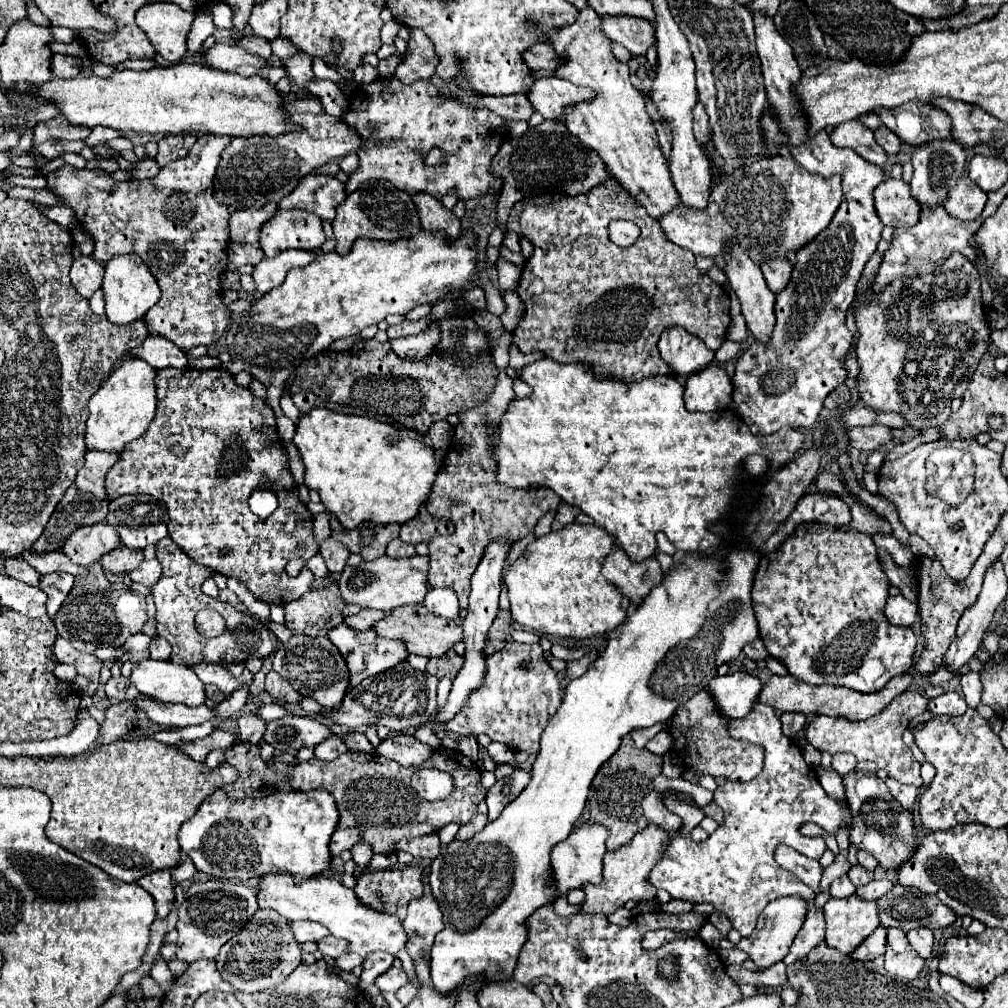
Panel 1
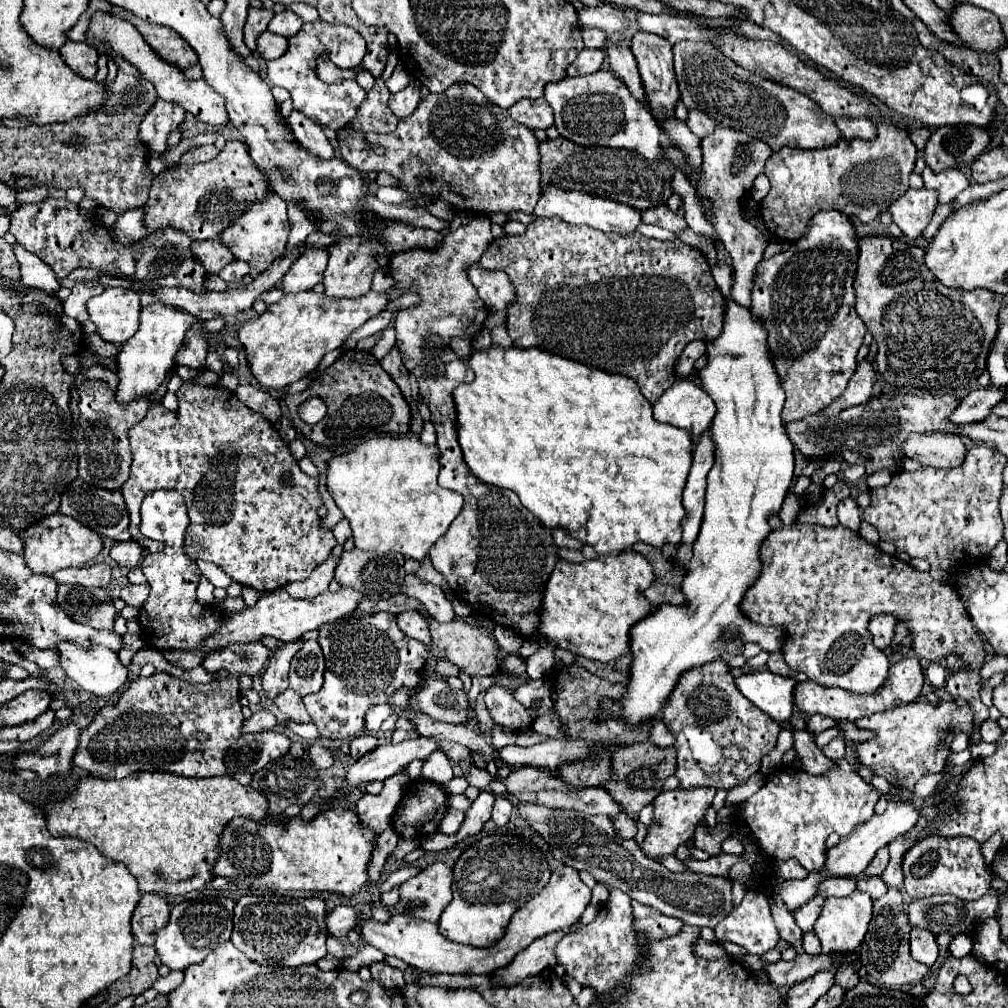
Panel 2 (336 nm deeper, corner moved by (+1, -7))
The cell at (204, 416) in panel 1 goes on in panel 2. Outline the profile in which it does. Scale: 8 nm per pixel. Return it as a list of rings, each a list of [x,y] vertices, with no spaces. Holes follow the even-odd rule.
[[[186,381],[176,391],[176,397],[176,411],[166,409],[162,401],[152,401],[146,417],[128,433],[132,445],[132,467],[128,481],[120,491],[130,513],[132,537],[150,553],[164,549],[160,541],[146,539],[140,533],[140,503],[148,491],[176,489],[188,503],[190,525],[184,541],[184,553],[190,559],[200,557],[204,561],[212,561],[222,567],[222,571],[236,583],[252,587],[260,593],[276,591],[278,587],[286,587],[292,581],[304,581],[336,545],[332,531],[320,529],[320,517],[316,513],[322,505],[318,495],[318,479],[308,477],[298,467],[296,457],[288,449],[288,441],[278,435],[272,423],[264,415],[244,407],[232,395],[232,391]],[[284,473],[290,473],[292,485],[282,481]]]

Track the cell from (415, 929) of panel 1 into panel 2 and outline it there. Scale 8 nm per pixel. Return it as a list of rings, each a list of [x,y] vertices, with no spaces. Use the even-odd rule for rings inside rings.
[[[434,863],[422,869],[416,877],[410,877],[400,885],[400,897],[406,901],[422,901],[422,909],[406,913],[414,919],[438,923],[444,907],[452,901],[452,869],[446,863]]]

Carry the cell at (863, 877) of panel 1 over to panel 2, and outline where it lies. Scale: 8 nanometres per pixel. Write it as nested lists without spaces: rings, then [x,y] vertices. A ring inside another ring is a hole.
[[[830,877],[828,881],[822,881],[822,885],[818,887],[818,895],[822,897],[846,897],[850,893],[854,893],[856,889],[856,879],[850,877]]]

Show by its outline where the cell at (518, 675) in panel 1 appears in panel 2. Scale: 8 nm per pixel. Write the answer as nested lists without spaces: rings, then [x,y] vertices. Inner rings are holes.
[[[492,685],[486,691],[486,707],[496,725],[508,727],[512,731],[524,731],[532,727],[530,711],[514,699],[512,691],[500,685]]]

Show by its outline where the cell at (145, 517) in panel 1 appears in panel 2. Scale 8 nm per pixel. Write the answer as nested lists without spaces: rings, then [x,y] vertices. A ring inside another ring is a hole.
[[[130,539],[130,541],[116,541],[112,545],[110,555],[122,567],[136,567],[140,563],[142,555],[144,555],[144,549],[142,549],[142,545],[134,543],[134,539]]]

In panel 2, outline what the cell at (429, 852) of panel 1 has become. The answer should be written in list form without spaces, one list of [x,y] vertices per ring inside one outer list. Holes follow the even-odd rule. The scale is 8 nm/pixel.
[[[246,895],[234,907],[232,943],[250,961],[260,965],[298,967],[316,963],[326,955],[326,901],[316,897],[288,897],[288,895]]]

